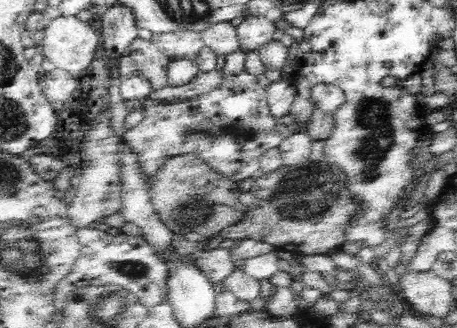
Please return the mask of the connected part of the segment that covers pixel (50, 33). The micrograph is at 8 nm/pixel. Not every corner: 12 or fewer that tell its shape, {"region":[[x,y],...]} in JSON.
{"region":[[76,16],[47,21],[43,57],[78,78],[100,35]]}

